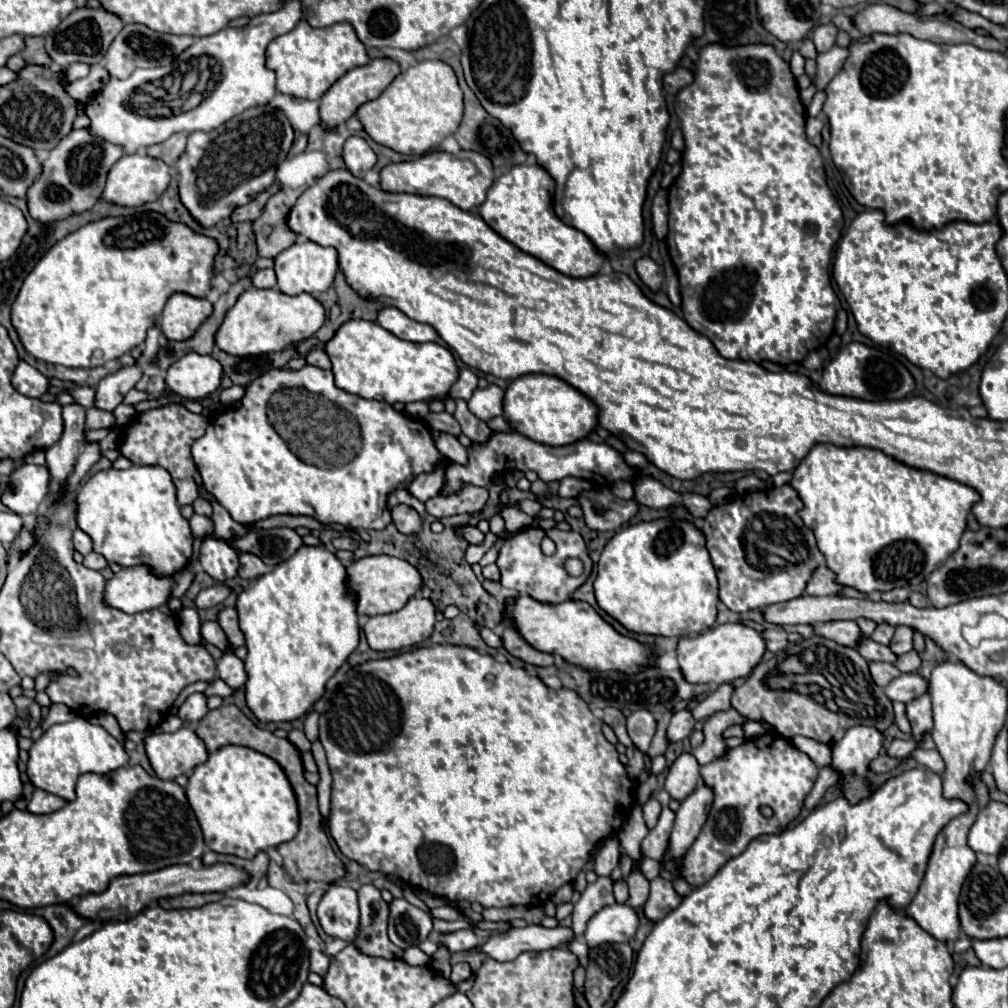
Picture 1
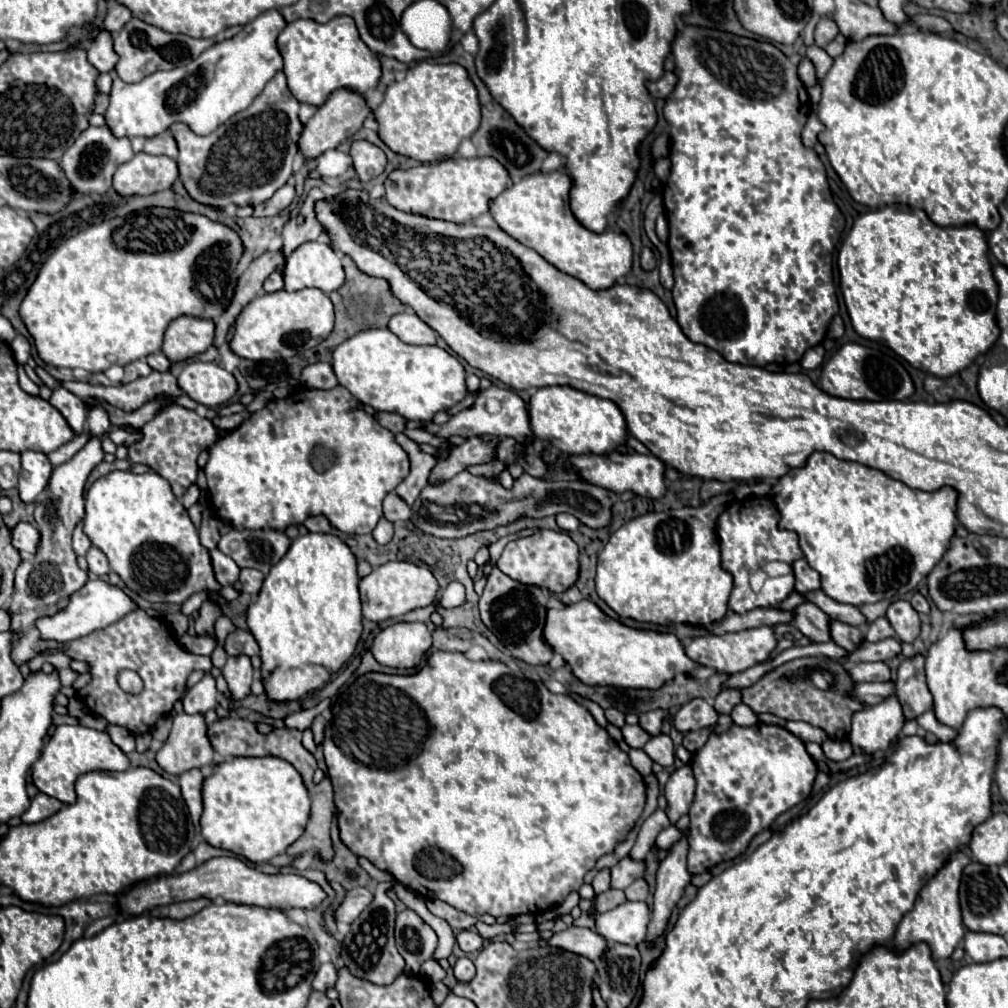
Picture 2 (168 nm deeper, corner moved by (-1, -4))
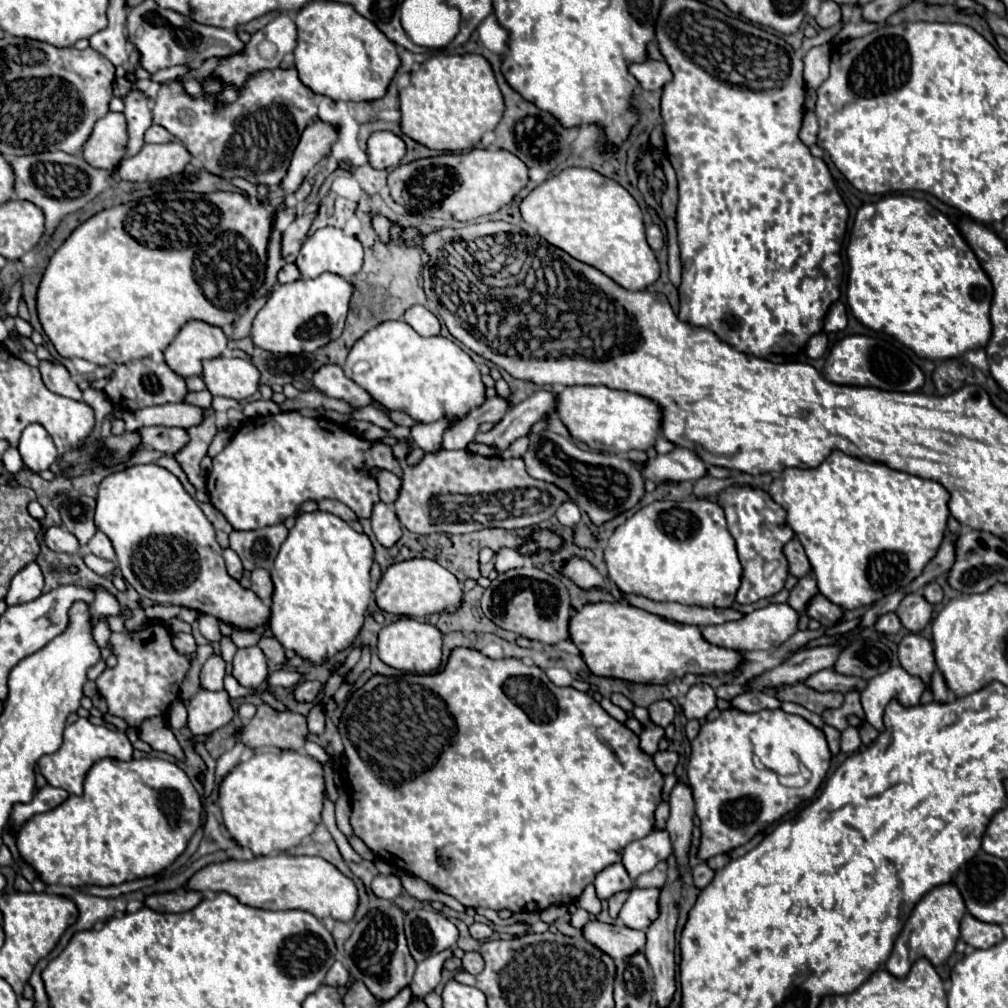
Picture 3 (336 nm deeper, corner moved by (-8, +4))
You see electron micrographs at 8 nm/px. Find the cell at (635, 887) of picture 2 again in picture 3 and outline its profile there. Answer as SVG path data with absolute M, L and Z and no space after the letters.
M662 861L652 871L642 873L636 879L636 887L664 887L666 885L666 871L668 871L668 865L666 865L666 861Z

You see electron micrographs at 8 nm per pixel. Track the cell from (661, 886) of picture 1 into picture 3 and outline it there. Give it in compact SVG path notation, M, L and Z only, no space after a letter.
M706 861L698 863L694 869L692 869L692 883L698 887L698 889L704 889L714 877L714 871L708 867Z

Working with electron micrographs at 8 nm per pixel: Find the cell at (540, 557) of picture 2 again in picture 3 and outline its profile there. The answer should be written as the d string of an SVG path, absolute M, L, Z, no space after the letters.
M534 531L532 533L532 541L526 543L520 553L522 555L530 555L530 553L536 553L538 549L556 549L562 545L562 539L556 535L556 533L550 533L550 531Z

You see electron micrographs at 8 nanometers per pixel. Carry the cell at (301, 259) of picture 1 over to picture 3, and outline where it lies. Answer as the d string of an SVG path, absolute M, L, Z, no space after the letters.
M322 227L304 241L304 245L298 253L296 265L304 279L314 279L326 271L342 275L344 279L350 279L352 275L356 275L362 269L362 261L364 261L364 249L362 249L362 243L358 241L358 237L346 235L344 231L340 231L336 227Z

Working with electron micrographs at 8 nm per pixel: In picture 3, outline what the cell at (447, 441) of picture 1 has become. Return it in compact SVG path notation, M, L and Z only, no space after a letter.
M468 449L464 451L446 451L440 453L424 453L418 465L402 465L402 487L398 499L394 501L394 511L402 527L418 535L430 533L472 533L486 527L502 527L502 529L522 529L534 527L554 515L554 511L568 501L566 493L560 493L556 485L548 485L544 481L532 479L526 469L522 457L482 457L474 455Z

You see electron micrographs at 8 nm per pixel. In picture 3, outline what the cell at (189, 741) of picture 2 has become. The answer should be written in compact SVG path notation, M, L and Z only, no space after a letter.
M200 689L188 703L188 727L196 735L208 735L234 717L234 709L226 689L208 691Z

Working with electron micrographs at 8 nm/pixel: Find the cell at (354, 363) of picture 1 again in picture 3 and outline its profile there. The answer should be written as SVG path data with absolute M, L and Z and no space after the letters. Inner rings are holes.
M384 321L358 339L348 353L344 373L386 409L408 413L418 423L448 417L458 421L486 401L480 369L470 355L446 337L420 337L406 321ZM358 363L366 365L364 373L354 371Z

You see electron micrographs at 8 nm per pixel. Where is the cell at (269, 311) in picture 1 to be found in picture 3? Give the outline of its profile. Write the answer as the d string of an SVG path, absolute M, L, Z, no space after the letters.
M322 273L316 281L298 279L294 283L276 285L252 323L254 345L274 355L296 355L302 351L310 353L328 345L344 331L352 291L352 285L336 273Z

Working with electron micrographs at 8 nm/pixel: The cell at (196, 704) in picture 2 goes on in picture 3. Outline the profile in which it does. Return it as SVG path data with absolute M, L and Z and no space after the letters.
M212 653L212 655L208 657L208 661L204 663L202 671L200 671L200 685L202 685L204 689L212 689L212 691L222 689L222 687L224 687L224 685L222 685L224 673L226 673L226 671L224 671L224 661L222 661L222 657L216 655L216 653Z

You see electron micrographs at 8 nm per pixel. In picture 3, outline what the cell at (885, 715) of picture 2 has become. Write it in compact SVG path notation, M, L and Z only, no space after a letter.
M900 665L890 667L886 673L872 677L862 691L862 707L866 713L866 721L878 731L884 729L882 725L884 705L888 705L892 697L904 701L904 705L916 705L924 689L926 685L920 677L906 673Z

